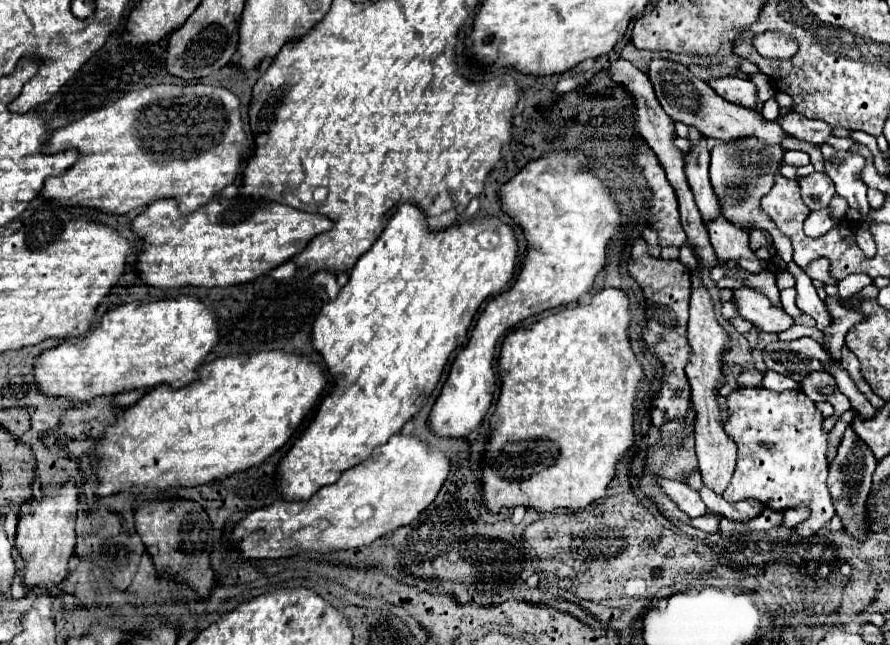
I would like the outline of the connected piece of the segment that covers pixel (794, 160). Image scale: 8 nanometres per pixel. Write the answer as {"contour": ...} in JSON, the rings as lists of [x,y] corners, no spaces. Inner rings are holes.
{"contour":[[[785,151],[783,165],[793,165],[793,167],[809,165],[809,155],[803,153],[803,151]]]}

